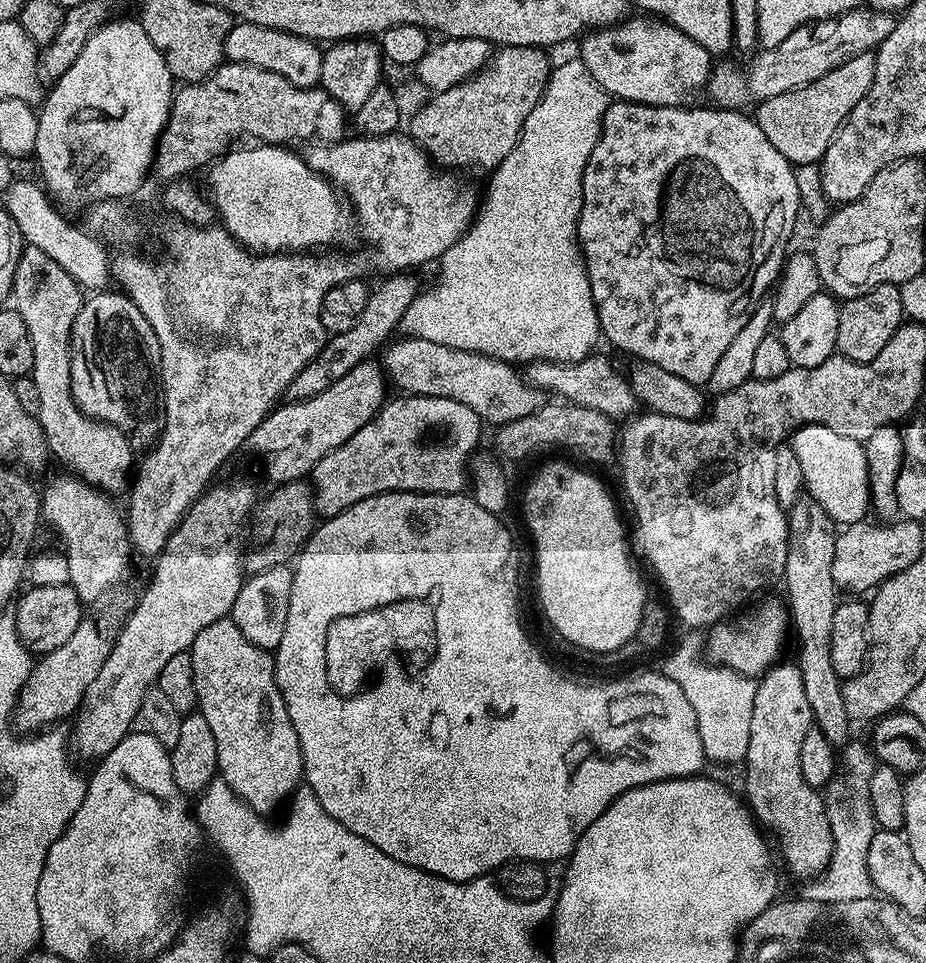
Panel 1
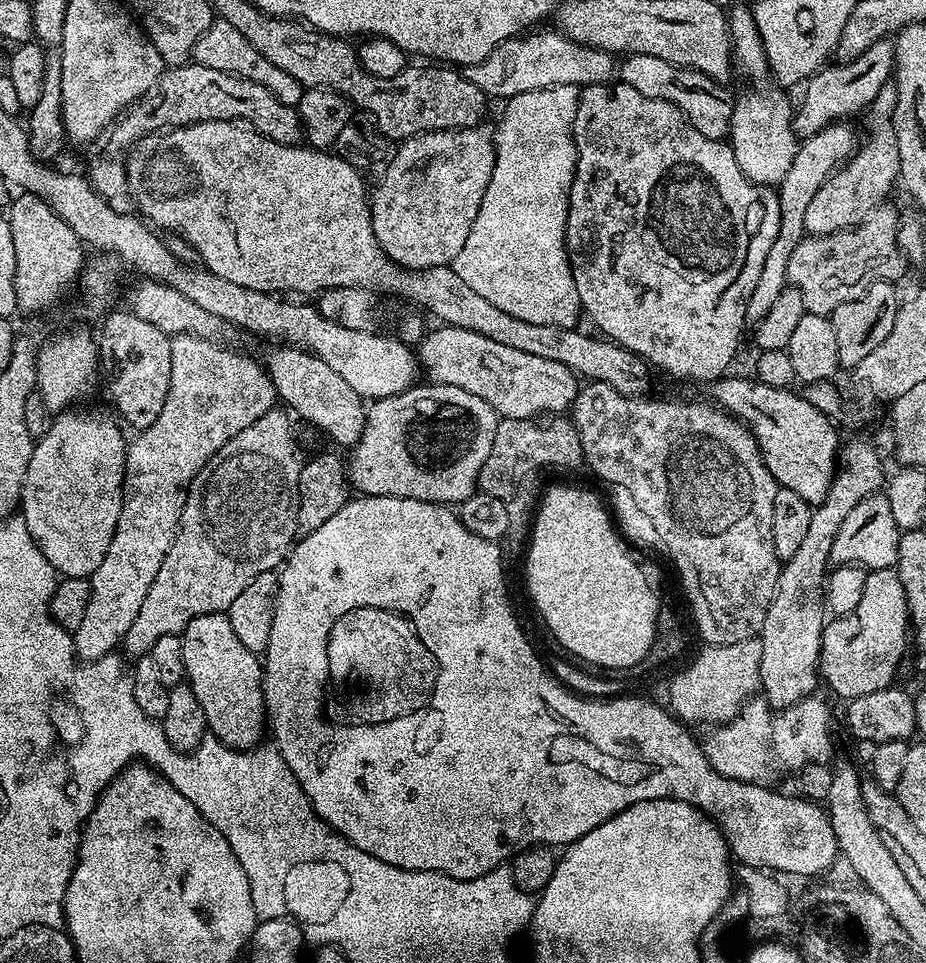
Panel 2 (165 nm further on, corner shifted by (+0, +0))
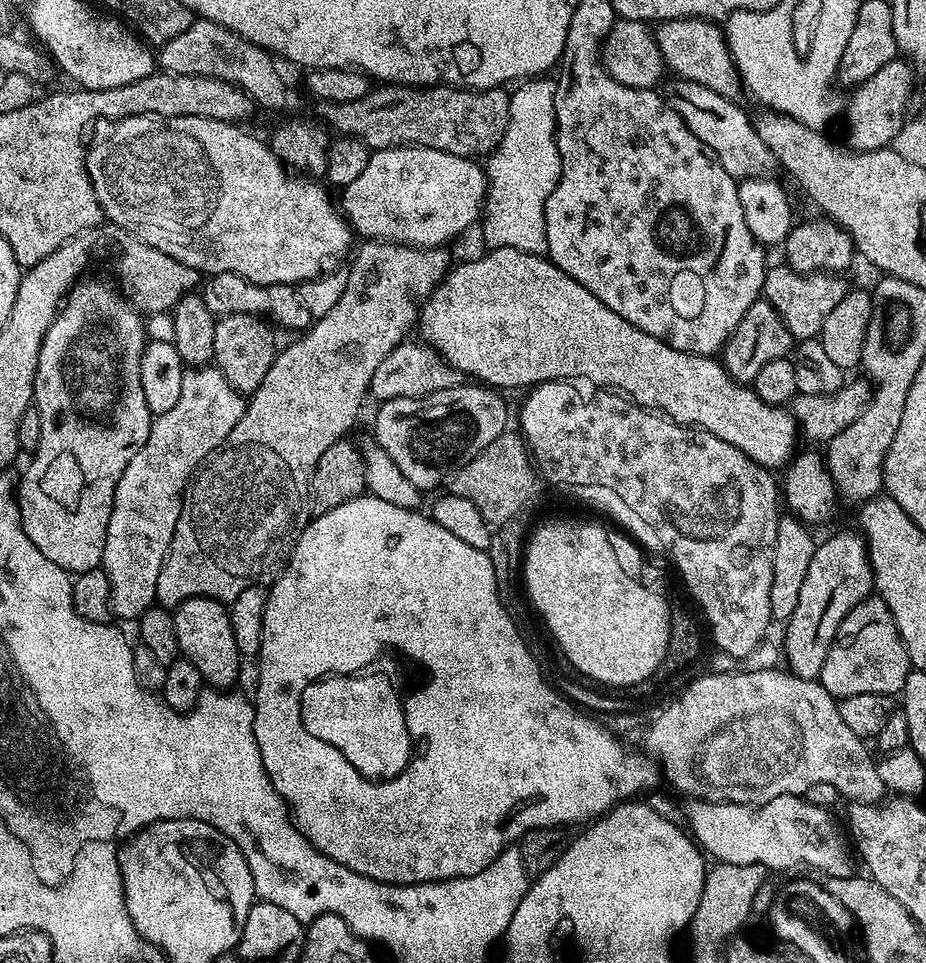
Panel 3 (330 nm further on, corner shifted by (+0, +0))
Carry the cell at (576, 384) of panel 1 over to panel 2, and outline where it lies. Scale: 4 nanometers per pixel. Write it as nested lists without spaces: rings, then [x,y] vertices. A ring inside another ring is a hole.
[[[436,326],[433,330],[425,331],[424,339],[418,345],[418,360],[428,371],[427,379],[433,384],[445,384],[446,386],[458,386],[462,390],[466,390],[466,394],[474,394],[474,398],[482,398],[482,402],[486,402],[494,409],[497,417],[506,420],[531,420],[540,418],[543,412],[552,412],[548,414],[564,414],[571,409],[572,403],[576,401],[576,393],[578,391],[578,377],[575,372],[570,371],[566,366],[562,366],[562,362],[554,362],[550,358],[538,358],[538,354],[522,354],[522,350],[514,350],[514,346],[502,346],[502,342],[494,342],[494,338],[486,338],[486,334],[478,334],[474,330],[462,330],[451,326]]]

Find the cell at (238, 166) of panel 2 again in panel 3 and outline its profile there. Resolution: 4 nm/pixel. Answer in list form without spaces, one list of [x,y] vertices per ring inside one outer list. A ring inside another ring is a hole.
[[[127,116],[124,120],[117,120],[111,125],[108,136],[104,136],[96,145],[93,143],[86,152],[86,167],[88,177],[94,186],[94,194],[102,206],[105,217],[111,223],[125,228],[135,234],[142,242],[170,254],[178,262],[190,266],[201,274],[213,274],[217,272],[229,272],[240,275],[256,284],[286,283],[299,286],[305,280],[313,280],[316,276],[331,273],[336,264],[336,259],[353,247],[354,233],[348,226],[339,207],[328,197],[329,189],[323,183],[315,184],[315,179],[305,178],[300,174],[293,174],[280,161],[280,158],[272,153],[271,147],[264,144],[256,136],[251,136],[239,124],[227,124],[225,120],[214,118],[198,118],[197,116]]]

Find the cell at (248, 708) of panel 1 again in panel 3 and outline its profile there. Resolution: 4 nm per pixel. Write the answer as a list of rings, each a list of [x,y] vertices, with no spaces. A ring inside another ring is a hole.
[[[209,596],[190,598],[174,610],[174,630],[178,638],[180,656],[190,661],[202,674],[205,685],[216,690],[228,690],[240,676],[242,657],[238,642],[234,642],[234,626],[228,608]]]

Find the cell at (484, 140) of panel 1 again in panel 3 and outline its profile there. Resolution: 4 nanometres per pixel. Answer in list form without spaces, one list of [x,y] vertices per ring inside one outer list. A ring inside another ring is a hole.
[[[373,239],[361,244],[364,245],[360,249],[358,249],[359,247],[355,249],[356,257],[353,258],[352,265],[349,266],[348,272],[346,271],[344,276],[342,298],[338,298],[338,302],[334,302],[334,306],[330,306],[330,311],[319,316],[307,331],[297,335],[295,337],[297,340],[293,344],[288,344],[285,348],[283,345],[277,351],[275,362],[270,366],[270,370],[266,370],[266,378],[262,378],[262,386],[258,386],[258,390],[251,393],[238,426],[234,426],[234,430],[230,430],[227,438],[205,458],[199,468],[193,471],[184,493],[184,505],[180,511],[178,526],[174,530],[174,538],[170,542],[164,565],[158,574],[155,603],[159,607],[175,610],[182,602],[199,596],[209,596],[211,600],[230,602],[234,598],[238,598],[238,594],[242,594],[242,590],[271,585],[276,577],[284,571],[288,558],[292,554],[292,546],[296,543],[296,537],[303,532],[310,519],[310,485],[314,466],[318,466],[318,458],[322,458],[322,454],[326,454],[326,450],[330,446],[334,446],[334,442],[343,440],[349,435],[348,431],[355,426],[356,415],[359,414],[360,407],[364,404],[364,396],[366,400],[369,395],[374,370],[378,370],[378,362],[382,362],[382,358],[386,358],[386,354],[390,354],[390,350],[405,343],[407,336],[404,335],[411,328],[413,331],[418,324],[418,301],[421,298],[427,298],[450,271],[448,256],[444,253],[443,247],[411,248],[408,244],[389,244],[383,240]]]

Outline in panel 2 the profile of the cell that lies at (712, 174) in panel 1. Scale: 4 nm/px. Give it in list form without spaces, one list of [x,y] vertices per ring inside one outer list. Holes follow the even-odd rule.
[[[627,86],[612,87],[581,87],[572,127],[572,137],[576,143],[576,177],[568,199],[564,247],[568,249],[568,265],[572,267],[583,315],[589,316],[607,339],[615,340],[617,344],[636,352],[653,369],[661,368],[684,380],[715,381],[731,369],[728,367],[740,348],[740,339],[748,324],[746,304],[750,302],[750,294],[754,294],[758,274],[762,274],[762,262],[766,262],[766,254],[770,246],[774,246],[774,238],[778,234],[780,197],[775,187],[754,184],[746,178],[746,174],[742,174],[731,143],[706,138],[706,134],[689,124],[688,119],[670,102],[646,98],[638,94],[638,90]]]

